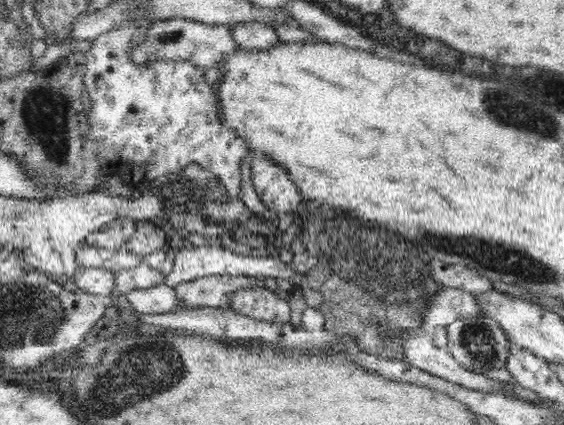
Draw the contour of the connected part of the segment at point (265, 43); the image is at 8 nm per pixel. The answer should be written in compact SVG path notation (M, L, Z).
M240 21L227 27L232 41L243 49L268 50L280 42L271 26L262 21Z

